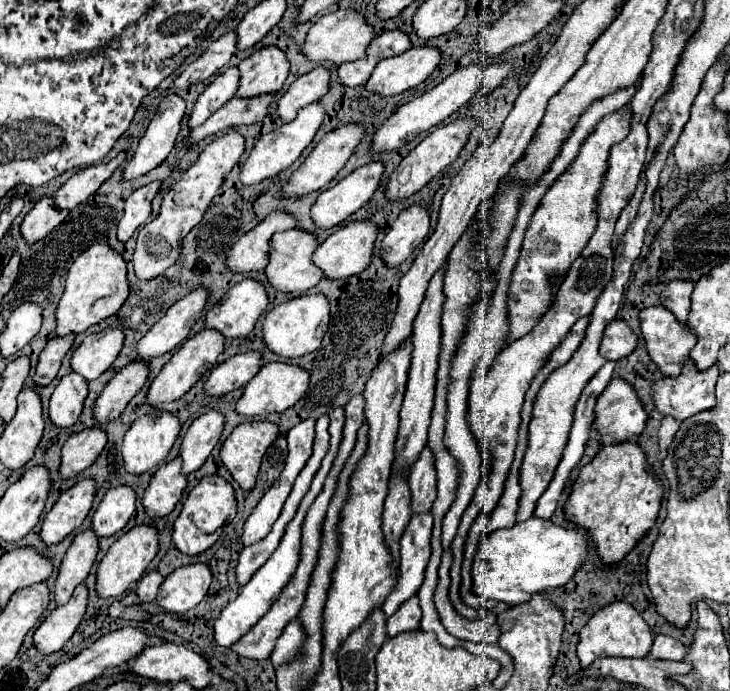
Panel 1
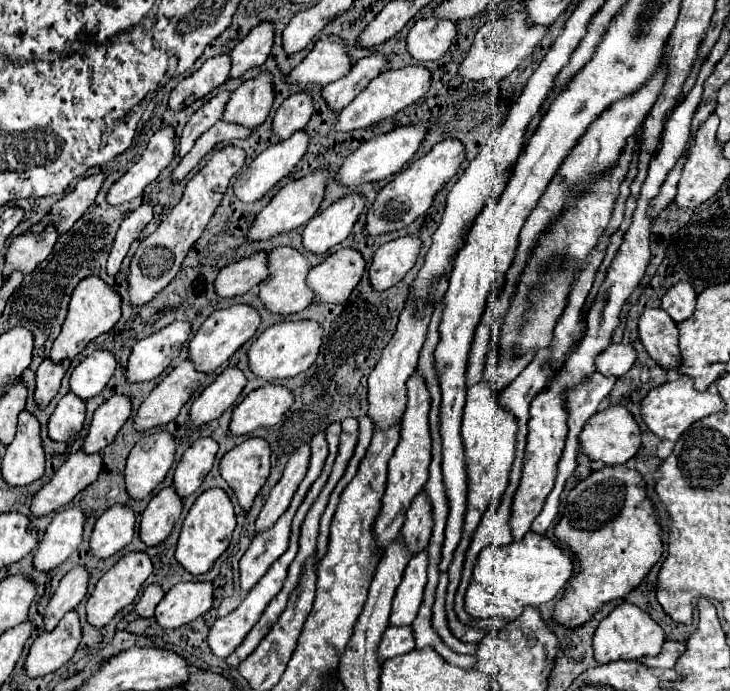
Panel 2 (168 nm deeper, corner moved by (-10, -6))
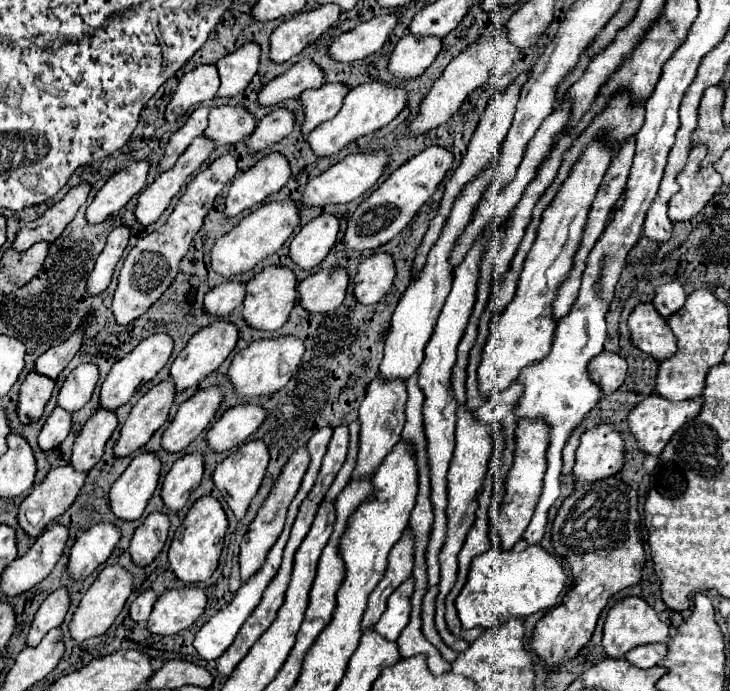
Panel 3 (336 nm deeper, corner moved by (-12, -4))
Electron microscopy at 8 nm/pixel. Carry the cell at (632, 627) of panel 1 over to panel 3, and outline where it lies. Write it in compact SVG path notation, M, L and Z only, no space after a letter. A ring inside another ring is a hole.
M628 596L628 598L616 602L608 610L608 618L604 622L602 644L610 658L622 658L628 650L632 650L636 646L652 644L652 642L666 642L666 638L668 638L668 624L664 624L658 618L658 614L652 610L652 606L638 596Z

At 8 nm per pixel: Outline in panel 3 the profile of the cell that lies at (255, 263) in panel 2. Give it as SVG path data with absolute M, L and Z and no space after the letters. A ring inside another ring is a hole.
M228 282L212 288L204 298L204 312L216 318L228 316L234 308L240 308L244 300L244 284L242 282Z

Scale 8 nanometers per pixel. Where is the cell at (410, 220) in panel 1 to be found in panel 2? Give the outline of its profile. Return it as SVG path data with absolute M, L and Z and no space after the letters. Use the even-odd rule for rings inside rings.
M402 236L382 244L370 266L370 284L374 290L392 288L396 282L404 278L404 274L416 264L422 248L422 240L418 236Z

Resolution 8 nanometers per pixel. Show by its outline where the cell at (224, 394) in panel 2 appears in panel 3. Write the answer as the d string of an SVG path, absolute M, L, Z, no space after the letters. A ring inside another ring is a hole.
M216 386L196 392L190 400L186 400L162 434L162 450L182 452L202 430L206 430L220 406L220 400L222 394Z

